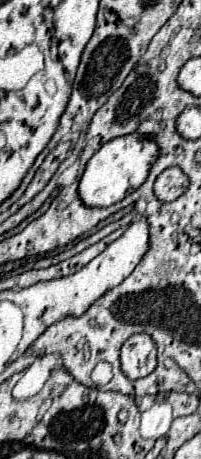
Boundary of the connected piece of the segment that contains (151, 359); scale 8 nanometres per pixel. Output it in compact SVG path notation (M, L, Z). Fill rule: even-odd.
M146 334L130 336L122 346L120 362L122 362L122 372L130 380L146 378L156 370L156 364L158 364L154 340Z

